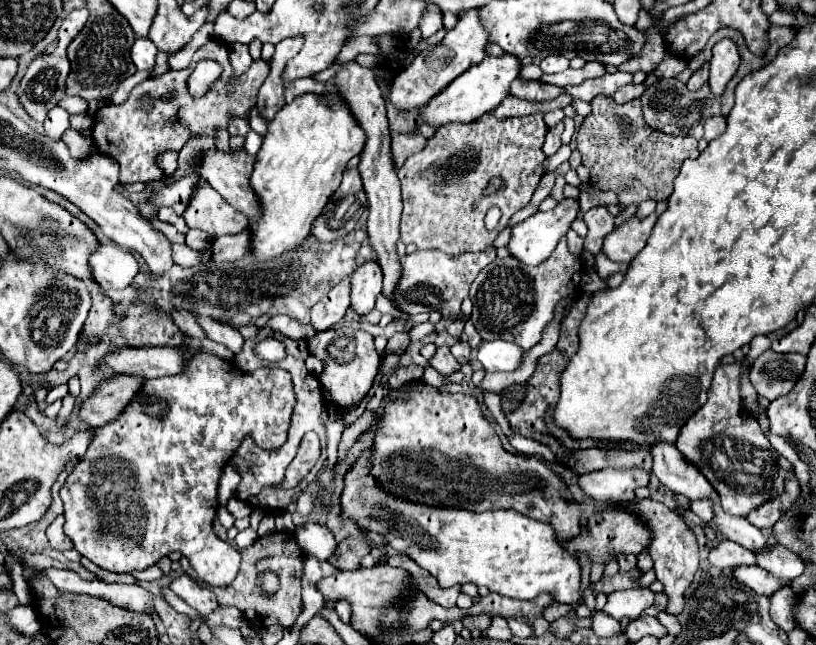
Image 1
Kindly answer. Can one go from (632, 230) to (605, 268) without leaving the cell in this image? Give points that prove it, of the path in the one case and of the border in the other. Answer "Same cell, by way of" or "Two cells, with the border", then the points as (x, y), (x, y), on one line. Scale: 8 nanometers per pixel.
Two cells, with the border (602, 252), (611, 261), (630, 263)

